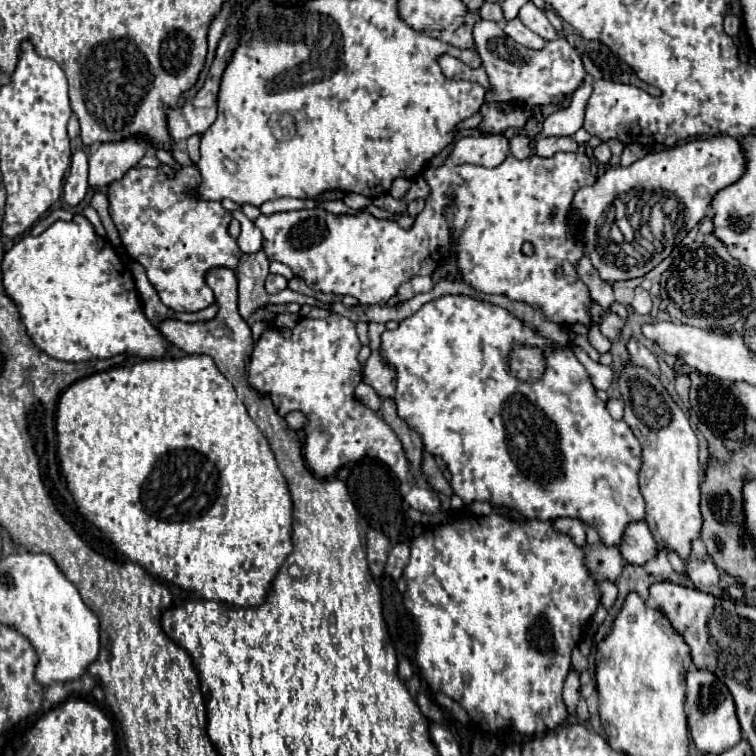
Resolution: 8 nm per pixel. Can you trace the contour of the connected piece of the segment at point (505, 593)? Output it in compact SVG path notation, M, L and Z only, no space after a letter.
M490 514L490 516L464 516L458 520L452 520L448 524L440 524L434 530L424 532L422 536L414 538L410 544L410 562L404 570L408 590L404 594L404 606L412 612L418 628L420 628L420 642L416 648L416 662L430 684L432 692L444 692L452 700L456 700L472 718L472 722L490 734L500 734L500 732L520 732L520 734L544 734L546 730L552 730L560 726L566 718L566 706L562 700L562 686L566 680L566 674L570 670L570 654L574 646L580 640L584 624L592 618L594 610L600 606L600 590L598 584L592 582L588 568L584 566L584 550L578 548L566 534L558 534L552 528L552 522L526 522L518 524L512 520L502 518L500 514Z

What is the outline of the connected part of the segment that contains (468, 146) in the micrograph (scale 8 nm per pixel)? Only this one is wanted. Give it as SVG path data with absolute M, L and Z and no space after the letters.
M468 136L460 138L452 152L450 158L452 162L458 164L478 164L478 166L498 166L502 160L510 154L508 140L504 136Z

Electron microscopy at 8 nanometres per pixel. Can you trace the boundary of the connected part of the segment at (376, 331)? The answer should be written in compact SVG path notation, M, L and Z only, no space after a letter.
M368 324L368 336L370 336L370 348L378 350L380 348L380 334L386 330L384 324Z

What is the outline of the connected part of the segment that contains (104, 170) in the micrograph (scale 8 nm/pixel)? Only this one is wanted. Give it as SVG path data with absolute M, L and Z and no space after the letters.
M126 138L114 144L100 144L88 158L88 184L92 188L110 186L140 162L150 144L142 138Z

